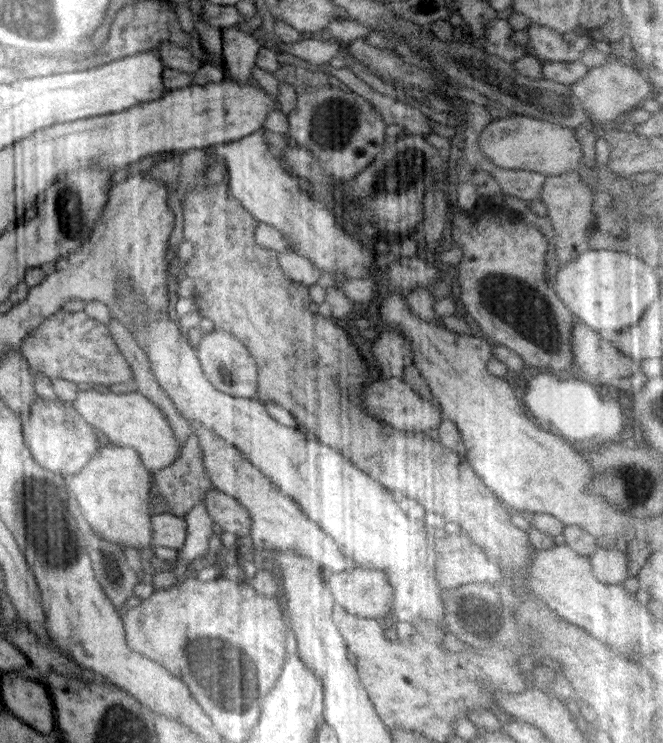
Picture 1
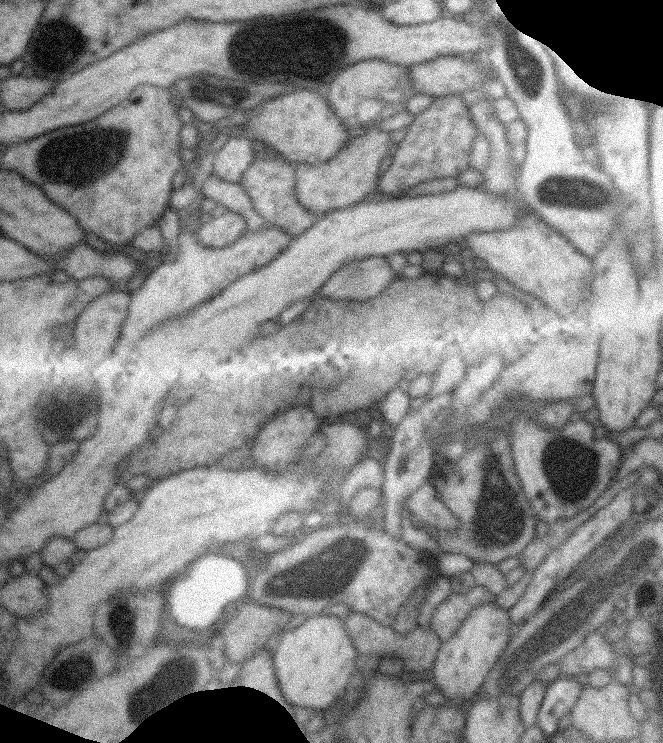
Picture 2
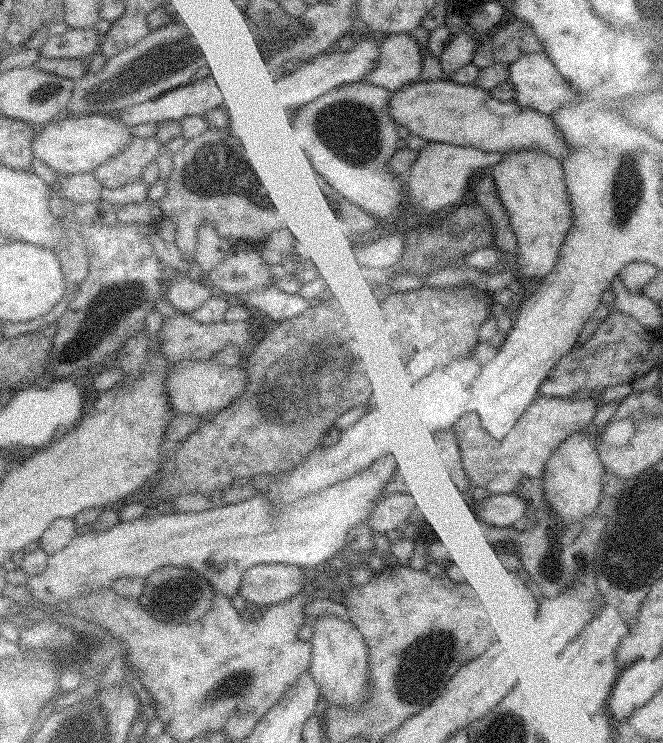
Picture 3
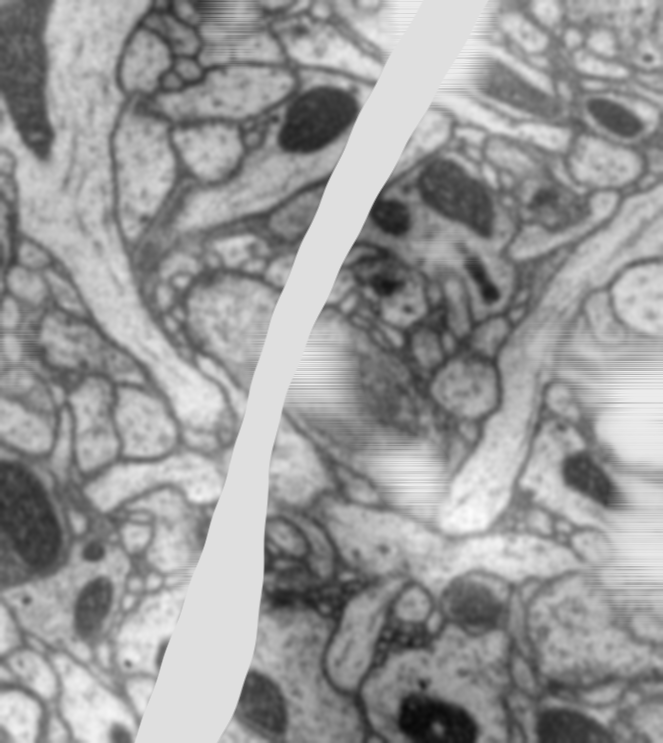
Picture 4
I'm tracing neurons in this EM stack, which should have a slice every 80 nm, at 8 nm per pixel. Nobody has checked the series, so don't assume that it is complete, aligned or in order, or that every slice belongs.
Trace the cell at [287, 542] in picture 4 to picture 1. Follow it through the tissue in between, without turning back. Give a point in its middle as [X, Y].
[223, 510]

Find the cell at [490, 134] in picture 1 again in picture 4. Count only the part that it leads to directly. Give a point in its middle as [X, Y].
[598, 164]

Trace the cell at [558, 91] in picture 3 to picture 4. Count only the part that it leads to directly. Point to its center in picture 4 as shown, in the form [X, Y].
[146, 57]

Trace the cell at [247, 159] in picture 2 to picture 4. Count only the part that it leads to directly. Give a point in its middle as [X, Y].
[135, 537]

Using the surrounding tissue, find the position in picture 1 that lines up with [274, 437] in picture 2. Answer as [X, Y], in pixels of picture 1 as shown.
[419, 411]

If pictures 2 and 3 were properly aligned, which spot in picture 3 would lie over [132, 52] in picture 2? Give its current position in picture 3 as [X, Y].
[565, 639]

